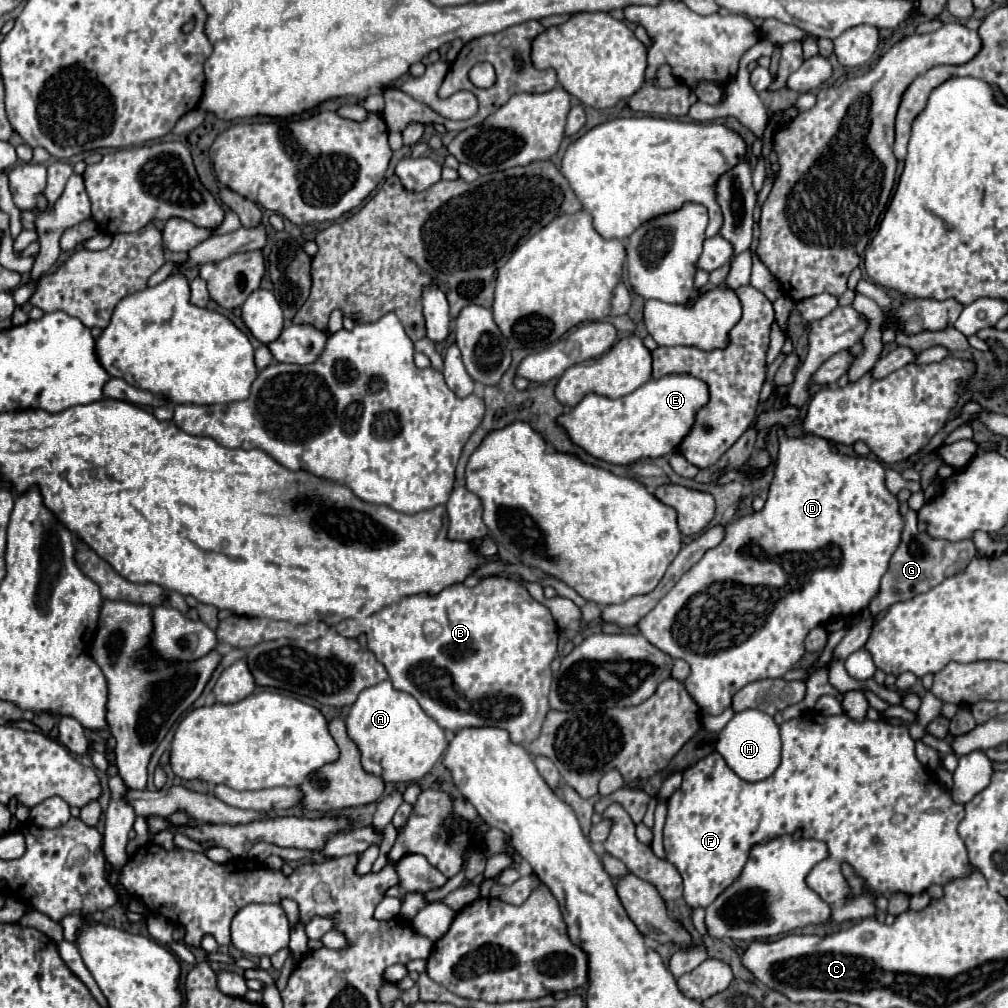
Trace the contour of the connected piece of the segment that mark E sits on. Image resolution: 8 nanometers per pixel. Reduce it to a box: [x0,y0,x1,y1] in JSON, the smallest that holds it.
[556,374,708,466]

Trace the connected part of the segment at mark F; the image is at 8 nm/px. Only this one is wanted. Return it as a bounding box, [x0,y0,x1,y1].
[664,714,970,922]

